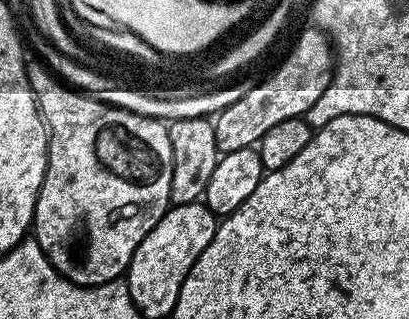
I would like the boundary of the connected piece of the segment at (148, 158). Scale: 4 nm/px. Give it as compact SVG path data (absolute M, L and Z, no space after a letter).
M42 63L27 65L27 81L35 95L35 101L39 103L39 111L43 113L43 119L47 125L49 139L47 141L47 169L43 185L37 198L35 207L35 219L33 221L33 238L45 250L49 262L59 273L69 282L80 284L86 288L92 288L94 284L104 284L110 280L120 279L126 273L127 267L131 265L133 254L137 246L161 222L161 218L172 207L171 203L171 183L173 182L173 146L169 142L167 124L160 119L149 116L138 116L137 113L127 112L123 108L114 107L102 99L91 94L84 94L71 86L64 86Z

